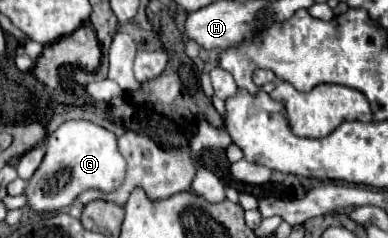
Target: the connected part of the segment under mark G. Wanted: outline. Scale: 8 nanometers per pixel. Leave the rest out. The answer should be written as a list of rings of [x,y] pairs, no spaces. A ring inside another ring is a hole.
[[[64,121],[46,141],[46,157],[28,181],[26,197],[34,211],[66,209],[86,189],[116,189],[124,181],[126,161],[118,151],[118,137],[92,121]]]

